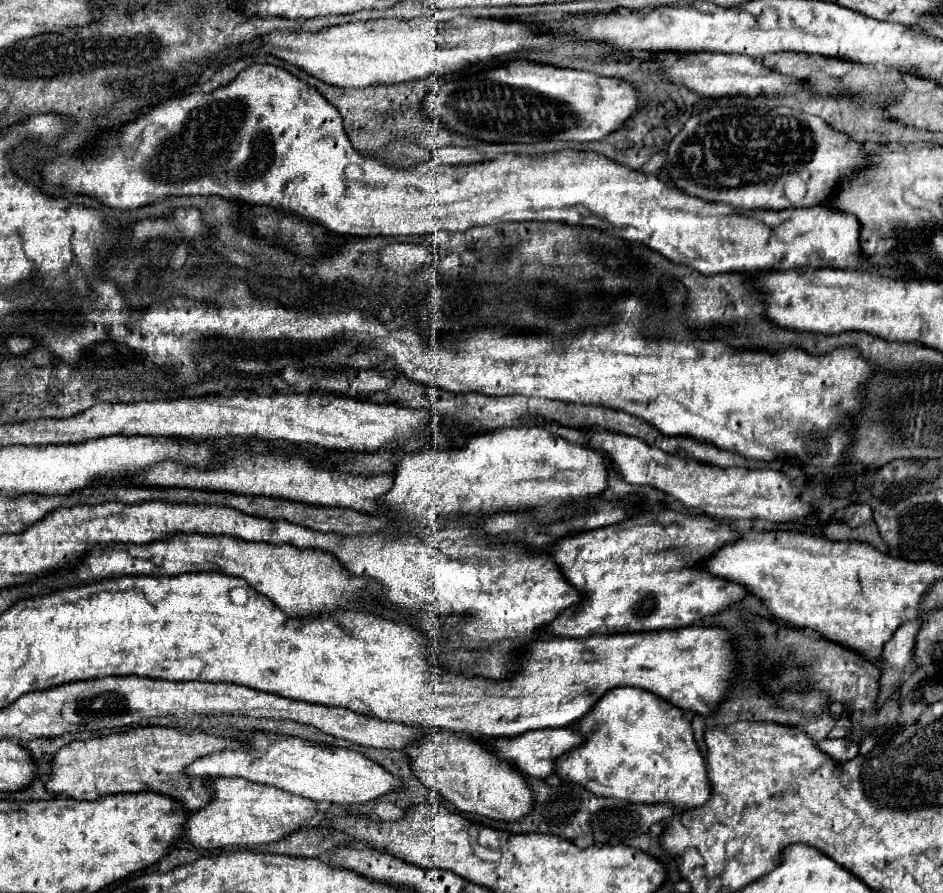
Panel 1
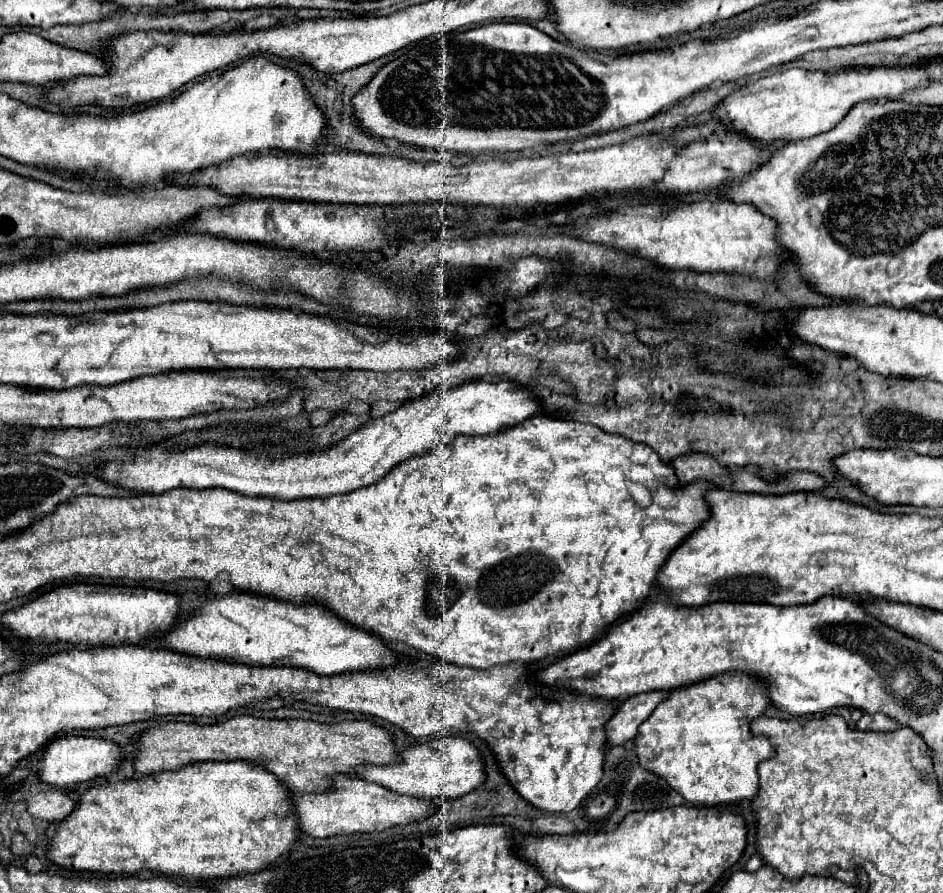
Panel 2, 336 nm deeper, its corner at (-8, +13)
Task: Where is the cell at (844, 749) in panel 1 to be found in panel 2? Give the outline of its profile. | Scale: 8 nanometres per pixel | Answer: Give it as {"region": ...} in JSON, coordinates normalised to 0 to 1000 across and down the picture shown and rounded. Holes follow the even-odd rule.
{"region":[[[916,800],[910,809],[908,809],[910,817],[933,817],[933,820],[944,820],[954,815],[954,811],[950,806],[944,806],[944,802],[937,800]]]}

